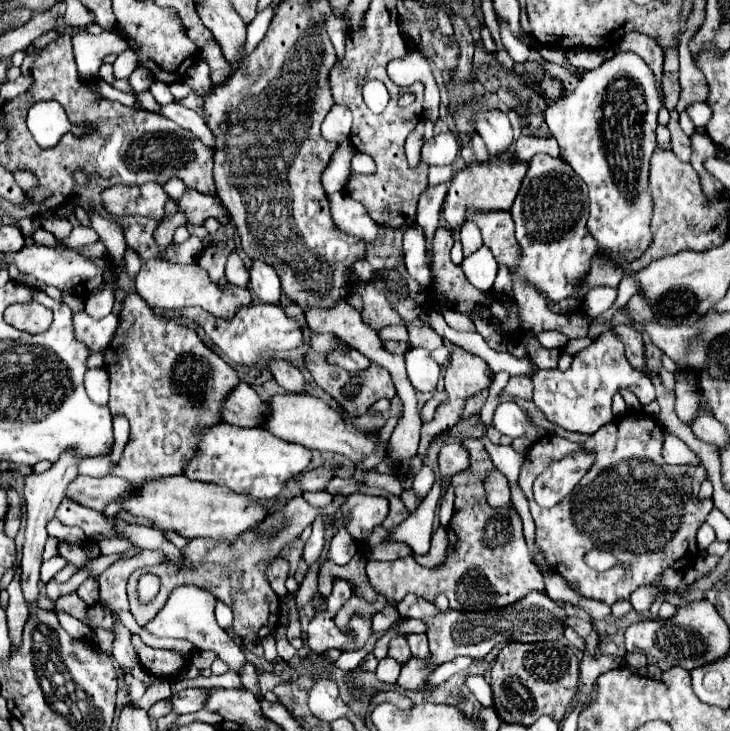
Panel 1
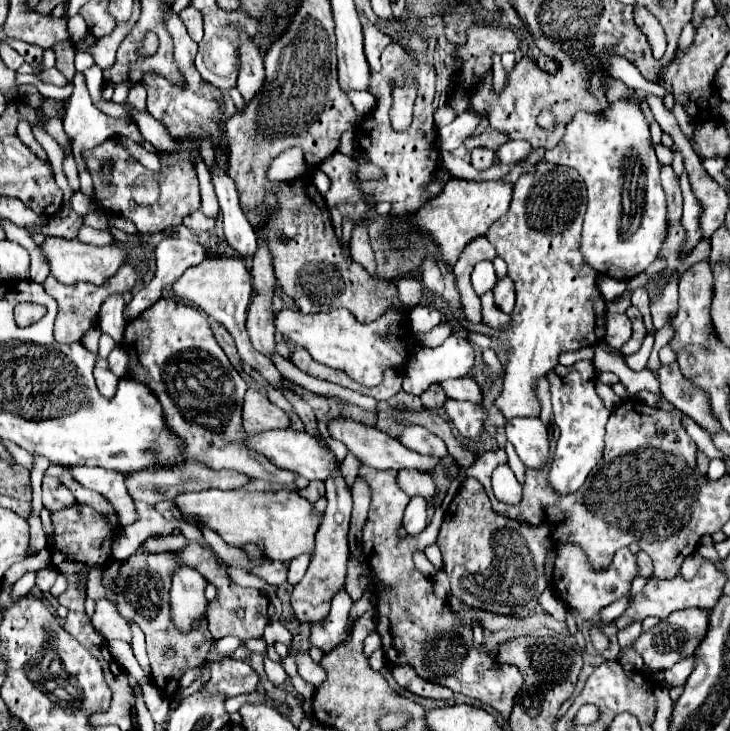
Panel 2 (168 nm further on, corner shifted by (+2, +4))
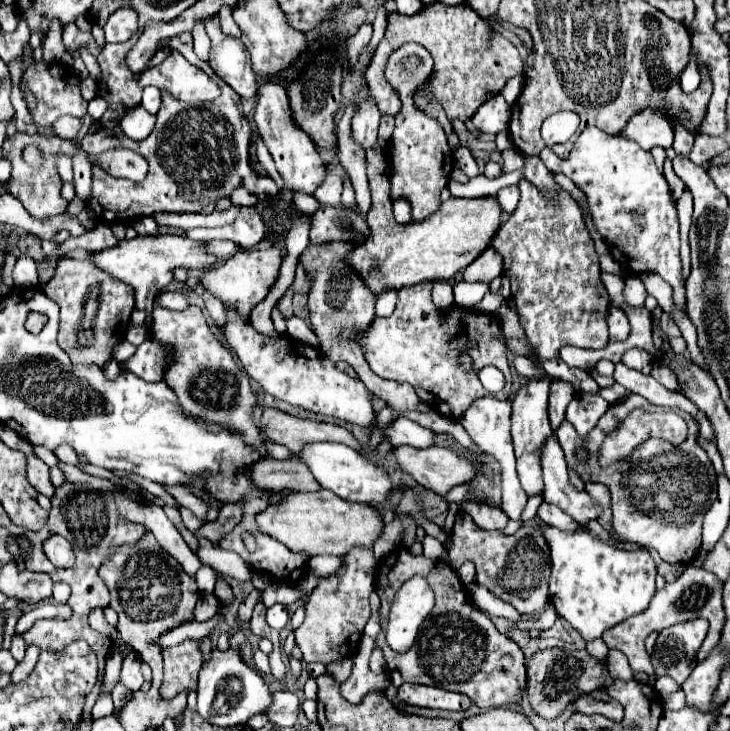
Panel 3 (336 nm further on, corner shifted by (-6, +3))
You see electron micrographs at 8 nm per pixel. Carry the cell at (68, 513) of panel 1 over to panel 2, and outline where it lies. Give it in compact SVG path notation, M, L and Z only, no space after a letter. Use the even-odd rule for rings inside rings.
M43 478L43 506L47 506L49 512L59 512L75 504L77 500L73 492L69 492L69 488L59 478Z

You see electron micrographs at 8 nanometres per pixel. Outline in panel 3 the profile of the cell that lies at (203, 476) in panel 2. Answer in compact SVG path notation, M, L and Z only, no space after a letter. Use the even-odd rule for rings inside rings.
M295 457L277 461L277 459L259 459L251 467L253 483L261 489L291 489L291 491L319 491L321 485L311 477L311 471Z

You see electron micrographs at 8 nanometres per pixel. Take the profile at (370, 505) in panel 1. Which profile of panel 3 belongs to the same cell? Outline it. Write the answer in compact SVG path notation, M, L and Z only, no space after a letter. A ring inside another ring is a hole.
M401 551L401 557L391 553L381 561L381 577L387 581L387 587L377 587L377 593L381 597L379 619L383 627L395 591L413 575L421 575L427 579L427 583L435 591L437 603L431 611L431 619L427 619L425 627L421 629L421 637L417 637L415 645L407 653L401 655L391 651L385 643L383 633L377 635L375 645L383 651L391 683L395 687L403 683L419 683L441 687L447 691L457 691L467 695L477 707L483 709L519 703L527 685L523 651L519 649L517 643L499 633L483 611L475 611L473 603L469 601L465 585L461 591L461 581L457 573L453 569L443 569L439 561L433 559L429 561L425 555L413 555L409 551Z

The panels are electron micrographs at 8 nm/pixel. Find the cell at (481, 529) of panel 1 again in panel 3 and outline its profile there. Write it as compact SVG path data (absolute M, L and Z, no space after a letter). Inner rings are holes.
M459 511L451 531L449 561L453 567L463 565L465 561L475 561L477 565L475 581L479 585L485 585L503 601L511 603L523 615L539 611L549 599L547 595L547 585L551 577L549 549L541 533L537 533L531 525L525 525L517 529L515 535L507 537L501 531L485 531L477 527L475 521L465 511Z

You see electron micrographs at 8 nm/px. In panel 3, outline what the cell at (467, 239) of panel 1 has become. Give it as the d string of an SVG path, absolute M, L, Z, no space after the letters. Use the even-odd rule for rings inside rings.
M487 247L467 269L463 271L463 279L469 283L491 283L503 271L503 257L493 249Z

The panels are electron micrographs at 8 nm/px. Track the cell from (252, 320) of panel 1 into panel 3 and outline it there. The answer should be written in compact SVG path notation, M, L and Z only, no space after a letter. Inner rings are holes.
M427 279L401 289L397 293L395 311L389 317L371 323L367 331L359 335L359 343L373 373L383 379L413 385L423 403L431 405L437 413L445 417L459 419L471 405L471 401L475 401L475 397L485 395L477 373L487 365L495 365L507 379L505 389L499 391L497 397L507 399L511 395L511 369L507 347L505 343L501 343L503 329L495 315L477 313L473 309L463 309L455 305L449 307L449 317L447 313L439 311L431 301L433 283L435 281ZM459 349L471 349L471 373L467 373L467 369L459 369Z

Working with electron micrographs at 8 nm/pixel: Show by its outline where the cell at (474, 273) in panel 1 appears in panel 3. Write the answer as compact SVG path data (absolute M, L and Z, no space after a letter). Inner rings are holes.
M467 281L455 283L453 285L455 305L459 305L459 307L473 307L473 305L477 305L483 299L483 295L487 291L489 291L489 285L483 285L483 283L467 283Z

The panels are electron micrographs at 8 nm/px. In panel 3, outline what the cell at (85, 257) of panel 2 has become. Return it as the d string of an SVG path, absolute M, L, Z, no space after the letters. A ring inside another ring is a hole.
M161 235L161 237L135 237L135 239L123 239L117 247L105 249L101 253L95 253L91 257L91 263L95 263L105 273L117 277L119 281L127 283L135 291L135 307L147 313L145 325L151 323L151 309L153 309L153 297L165 289L173 281L175 269L209 269L219 259L205 251L205 241L193 241L189 237L177 237L177 235Z

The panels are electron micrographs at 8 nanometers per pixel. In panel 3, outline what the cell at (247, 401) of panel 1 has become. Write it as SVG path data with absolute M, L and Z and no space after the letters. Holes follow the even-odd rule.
M263 409L261 423L267 437L275 443L285 445L289 451L299 451L303 449L303 445L315 443L315 441L337 441L337 443L349 445L359 453L365 453L365 447L361 445L361 441L357 441L351 431L339 425L293 417L277 409Z

